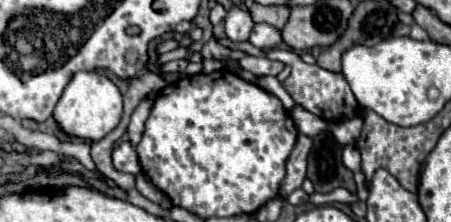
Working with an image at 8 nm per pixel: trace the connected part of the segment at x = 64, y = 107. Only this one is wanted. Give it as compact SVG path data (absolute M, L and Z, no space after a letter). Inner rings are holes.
M77 72L73 80L67 84L61 100L57 102L53 116L65 134L97 142L119 124L121 112L123 112L121 92L103 72Z

